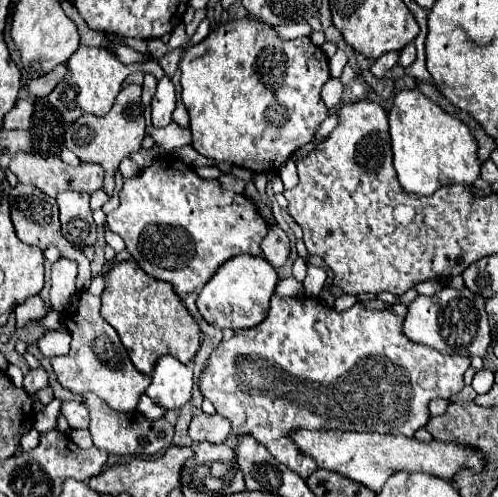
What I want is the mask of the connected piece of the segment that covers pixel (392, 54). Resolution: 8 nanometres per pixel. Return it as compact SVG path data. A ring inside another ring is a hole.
M389 51L389 53L385 53L383 57L379 57L379 59L373 63L371 73L373 73L375 77L383 77L383 75L397 63L397 59L399 59L399 53L397 53L397 51Z

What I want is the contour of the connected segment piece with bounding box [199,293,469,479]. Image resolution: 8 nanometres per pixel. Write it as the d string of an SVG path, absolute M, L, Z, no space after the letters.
M275 293L263 323L237 331L211 353L199 375L199 389L203 397L211 399L217 413L231 421L235 435L251 433L273 457L307 479L317 471L317 465L293 443L293 431L339 429L413 437L429 419L427 405L431 399L451 399L465 387L463 373L467 367L469 357L465 355L445 355L427 345L413 343L403 333L403 317L391 311L367 309L357 301L351 309L337 313L315 297L281 297Z

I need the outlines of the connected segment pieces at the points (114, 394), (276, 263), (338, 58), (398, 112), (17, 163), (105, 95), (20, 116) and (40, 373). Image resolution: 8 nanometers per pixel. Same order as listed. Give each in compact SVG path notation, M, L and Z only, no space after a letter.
M87 291L73 295L71 303L63 311L63 325L71 335L71 351L61 357L51 357L53 371L57 375L57 381L73 393L81 395L93 391L113 409L135 411L139 393L147 389L151 375L135 369L129 355L123 351L123 343L117 331L101 317L99 309L101 297L95 297Z
M271 225L267 235L261 241L261 251L263 251L263 257L273 267L283 267L289 257L289 239L287 239L285 231L277 225Z
M339 49L331 59L329 59L329 69L331 69L331 77L341 77L343 67L347 65L347 55Z
M405 89L395 95L389 111L389 127L395 171L407 193L431 195L443 185L471 185L477 181L481 161L471 131L459 119L435 105L427 95L419 93L419 89Z
M17 151L17 155L11 159L9 169L17 175L19 183L29 183L39 187L43 193L55 197L61 191L83 191L83 193L93 193L95 189L103 187L103 169L99 165L67 165L55 155L41 155L41 153L31 153L31 151Z
M79 45L75 55L71 55L69 61L67 61L65 77L57 83L57 87L51 91L51 95L47 99L61 113L61 117L65 121L75 121L75 119L79 119L85 113L105 115L111 109L117 93L121 91L123 79L129 73L133 73L133 70L141 68L140 62L130 65L119 63L117 57L113 57L113 53L107 51L105 47Z
M31 97L17 99L15 107L5 115L5 127L7 129L27 129L31 125L35 101Z
M43 367L39 369L29 369L29 373L23 379L23 387L27 389L27 393L37 393L39 389L47 387L47 371Z

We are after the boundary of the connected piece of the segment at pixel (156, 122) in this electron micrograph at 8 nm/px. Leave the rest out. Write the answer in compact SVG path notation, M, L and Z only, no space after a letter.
M163 77L157 83L157 91L151 101L151 117L153 127L165 127L173 121L173 109L175 109L175 87L169 77Z

